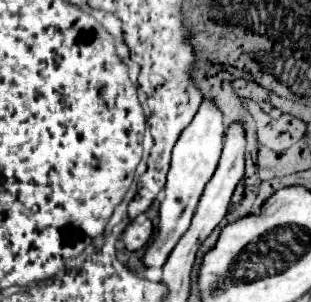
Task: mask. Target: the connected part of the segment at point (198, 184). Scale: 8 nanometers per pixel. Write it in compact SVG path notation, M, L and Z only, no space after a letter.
M204 98L198 112L194 114L192 122L188 128L182 130L174 150L172 150L172 166L168 172L168 182L166 182L166 198L160 204L160 222L158 222L158 234L156 240L150 244L150 248L144 254L144 264L146 266L162 266L172 252L172 248L178 244L182 234L188 230L196 204L202 196L204 184L212 178L212 172L216 170L216 164L220 160L222 152L222 140L224 140L224 122L222 122L222 112L216 106L212 98Z

